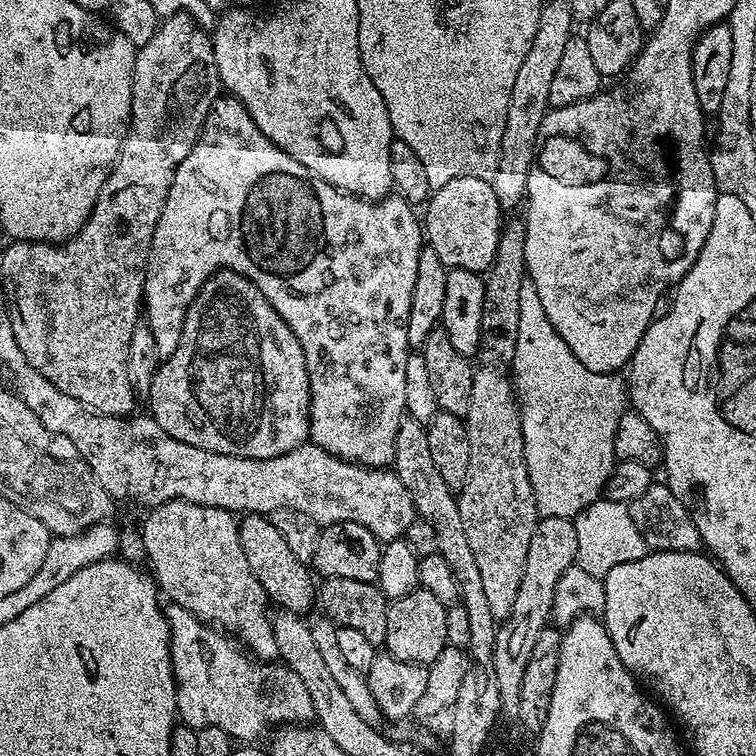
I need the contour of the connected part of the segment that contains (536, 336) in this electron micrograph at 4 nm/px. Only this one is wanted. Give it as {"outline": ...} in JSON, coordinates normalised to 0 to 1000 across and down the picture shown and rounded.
{"outline":[[[694,368],[690,373],[687,399],[690,422],[685,426],[683,463],[675,471],[675,492],[688,532],[696,622],[701,627],[701,643],[706,643],[709,676],[716,684],[759,685],[795,660],[810,618],[817,611],[812,601],[812,573],[817,570],[817,553],[823,553],[832,538],[833,525],[819,496],[787,492],[759,474],[759,463],[754,463],[754,458],[743,452],[743,442],[728,431],[728,421],[722,421],[704,370]]]}

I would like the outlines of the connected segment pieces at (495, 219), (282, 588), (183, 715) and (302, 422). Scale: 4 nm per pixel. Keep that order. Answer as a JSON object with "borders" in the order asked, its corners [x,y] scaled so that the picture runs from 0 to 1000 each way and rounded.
{"borders":[[[[607,233],[575,250],[558,280],[558,306],[565,327],[585,341],[589,354],[610,354],[644,361],[659,331],[664,282],[659,257],[653,257],[649,237],[639,233]]],[[[328,680],[316,689],[320,733],[325,733],[325,745],[336,754],[336,765],[347,775],[356,795],[366,806],[377,810],[407,812],[421,794],[421,772],[413,769],[414,758],[403,742],[384,728],[384,721],[368,706],[368,700],[354,689],[353,681]]],[[[224,798],[220,813],[225,828],[228,890],[233,898],[233,946],[247,962],[263,966],[272,960],[288,960],[288,966],[299,966],[308,980],[339,981],[353,963],[365,966],[372,960],[402,960],[417,954],[415,929],[410,929],[405,906],[374,876],[340,873],[316,847],[271,825],[241,802]]],[[[288,358],[266,378],[265,388],[249,406],[235,458],[230,463],[230,468],[221,471],[208,487],[204,500],[198,505],[198,516],[193,520],[193,529],[196,529],[197,540],[194,544],[201,554],[209,558],[209,563],[214,563],[214,569],[220,569],[220,574],[225,574],[225,579],[235,579],[235,585],[246,585],[246,590],[262,590],[262,595],[278,595],[283,601],[304,601],[320,606],[368,606],[368,601],[378,601],[384,595],[396,593],[409,581],[407,538],[413,530],[413,522],[399,458],[394,452],[394,447],[389,447],[384,431],[378,431],[378,426],[373,426],[373,421],[362,410],[362,405],[357,405],[357,399],[352,399],[352,394],[341,384],[341,378],[313,360]]]]}

